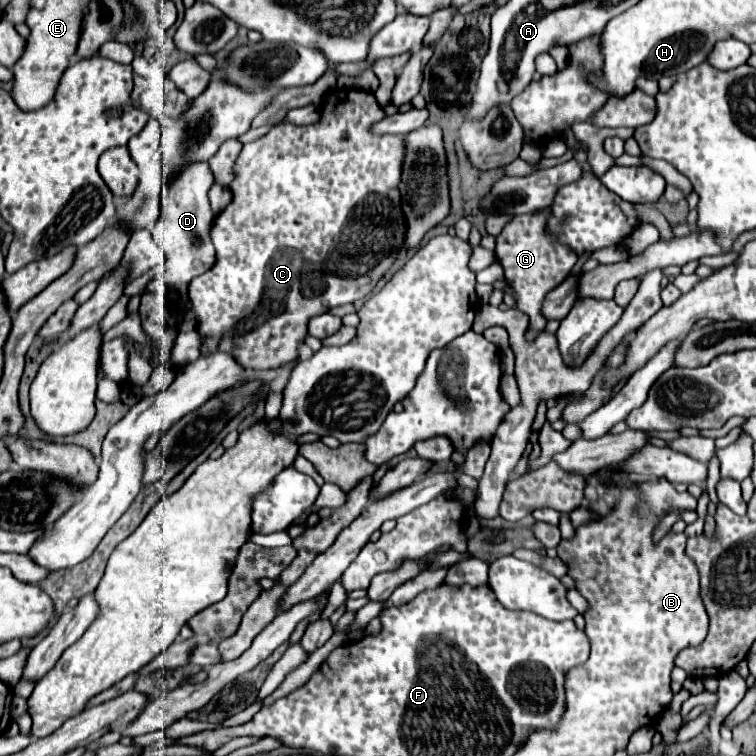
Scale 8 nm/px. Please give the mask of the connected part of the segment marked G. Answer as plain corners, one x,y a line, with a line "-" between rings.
548,208
540,210
538,214
514,216
496,236
496,260
504,266
506,282
518,294
518,308
530,318
530,330
526,332
526,340
534,340
536,334
540,334
542,328
546,326
546,320
540,314
542,300
552,288
556,288
570,274
572,266
578,260
578,256
568,246
558,244
552,236
544,232
546,218

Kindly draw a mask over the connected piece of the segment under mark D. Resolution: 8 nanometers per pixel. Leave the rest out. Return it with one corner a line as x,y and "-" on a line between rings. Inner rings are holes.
198,162
184,168
182,174
162,194
162,216
152,230
152,236
164,250
166,262
162,276
166,284
172,288
180,290
182,286
188,286
192,278
206,272
214,262
214,246
208,236
214,220
208,202
210,186
212,186
212,172
206,162

